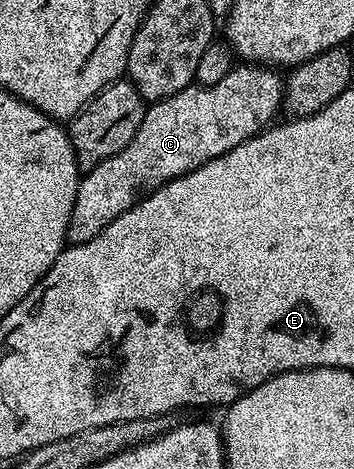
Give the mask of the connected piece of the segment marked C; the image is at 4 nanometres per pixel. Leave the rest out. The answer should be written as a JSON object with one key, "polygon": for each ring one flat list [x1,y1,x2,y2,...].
{"polygon":[[235,65,229,73,225,73,225,77,221,77,221,81,192,85,164,99,154,100,144,110,143,120,133,141,129,141,129,145,121,149,121,153,113,153,113,157,101,161,101,165,80,178,77,201,69,217,67,243,84,243,97,237,97,233,101,233,105,225,121,217,121,213,128,211,142,196,151,194,162,183,181,177,211,159,229,153,229,149,259,134,272,122,273,115,280,114,284,94,285,79,278,70,267,65]]}

